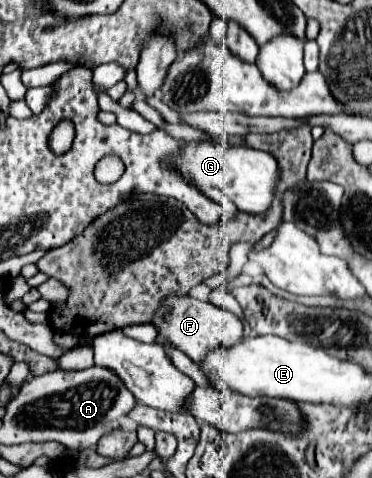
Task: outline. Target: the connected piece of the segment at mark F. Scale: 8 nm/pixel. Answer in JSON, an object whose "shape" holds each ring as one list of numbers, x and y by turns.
{"shape":[[168,296,162,300,162,308,166,310,164,314,160,312,160,308,156,310,152,324,158,328,158,334,162,340,166,340,172,348,178,348,182,352,186,352,194,362,200,362,210,348,216,346,234,346,238,344,244,334,242,334,242,322,228,310,222,310,210,302,200,302,192,296]]}

